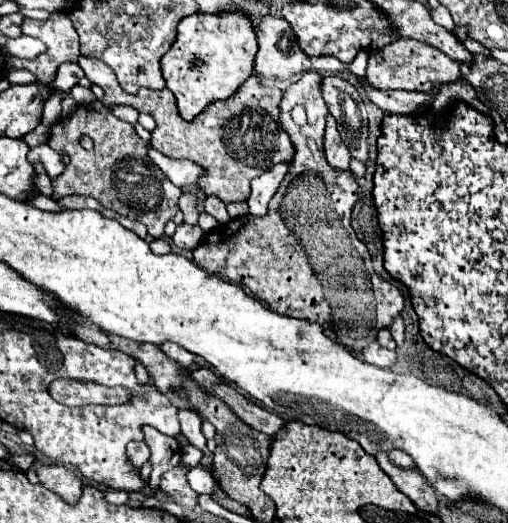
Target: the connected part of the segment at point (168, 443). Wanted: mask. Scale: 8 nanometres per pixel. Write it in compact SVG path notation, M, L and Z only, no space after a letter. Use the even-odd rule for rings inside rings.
M142 427L144 431L144 441L150 447L152 455L152 475L150 475L150 489L156 491L160 485L160 477L174 467L176 463L180 463L180 445L174 437L162 435L158 430L148 430L152 427Z

